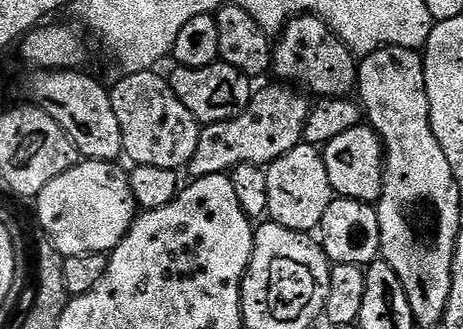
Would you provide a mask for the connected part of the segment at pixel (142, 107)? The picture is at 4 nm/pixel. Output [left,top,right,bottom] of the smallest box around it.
[109,71,201,171]

